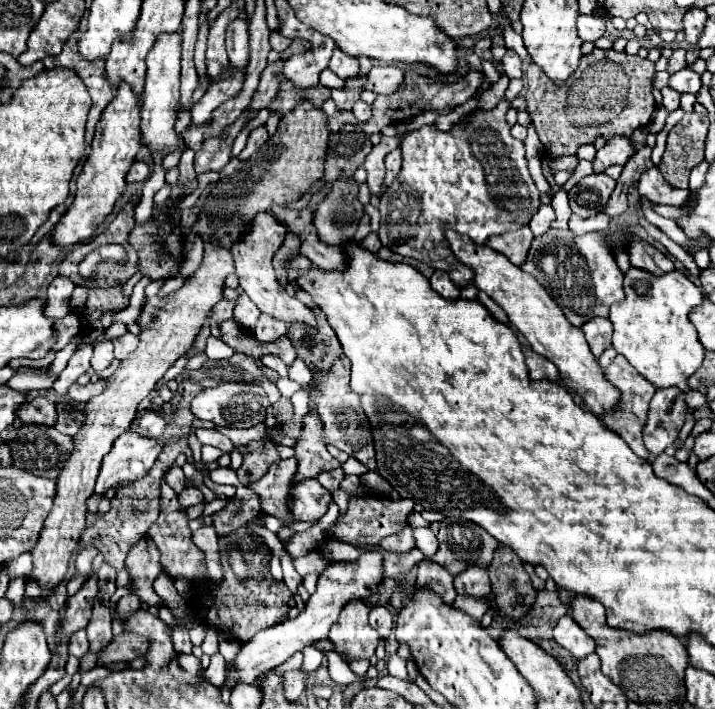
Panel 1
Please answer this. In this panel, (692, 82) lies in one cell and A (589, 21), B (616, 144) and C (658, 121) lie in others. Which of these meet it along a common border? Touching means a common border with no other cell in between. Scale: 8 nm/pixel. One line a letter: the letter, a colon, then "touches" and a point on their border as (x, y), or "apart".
A: apart
B: apart
C: apart

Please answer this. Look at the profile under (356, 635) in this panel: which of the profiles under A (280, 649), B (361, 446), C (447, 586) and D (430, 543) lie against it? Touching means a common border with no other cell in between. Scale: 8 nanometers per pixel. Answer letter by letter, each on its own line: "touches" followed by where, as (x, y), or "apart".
A: touches (340, 612)
B: apart
C: apart
D: apart

